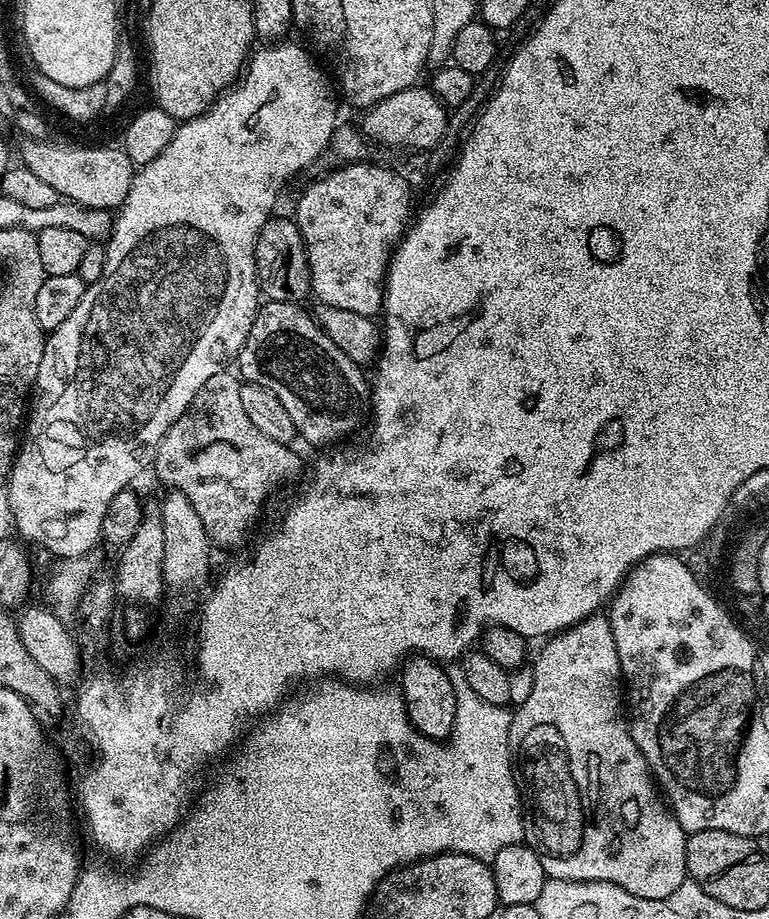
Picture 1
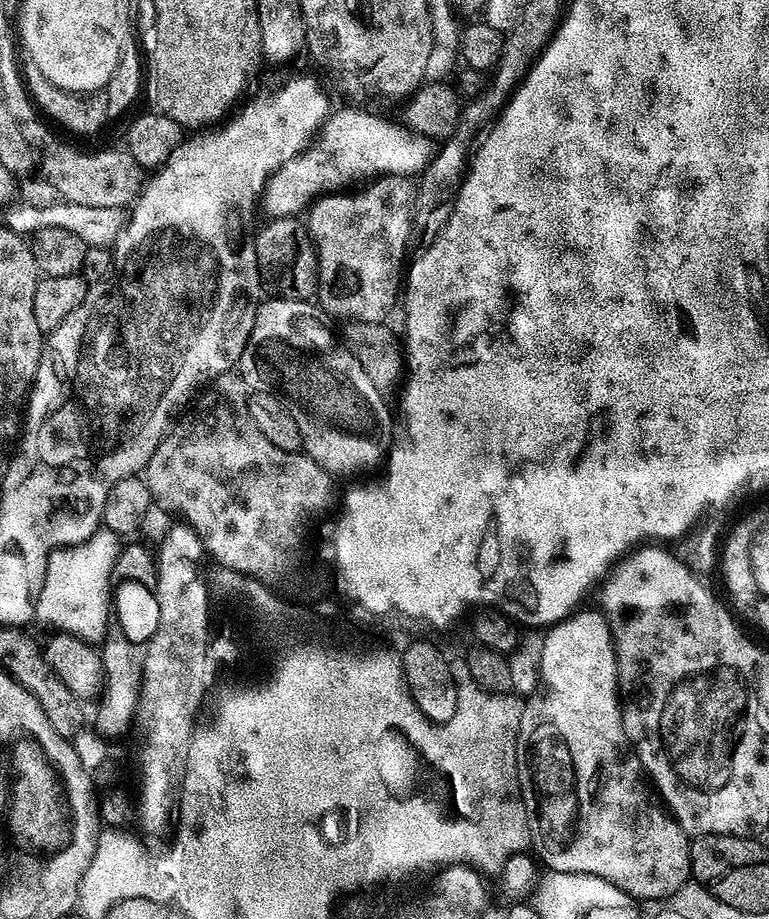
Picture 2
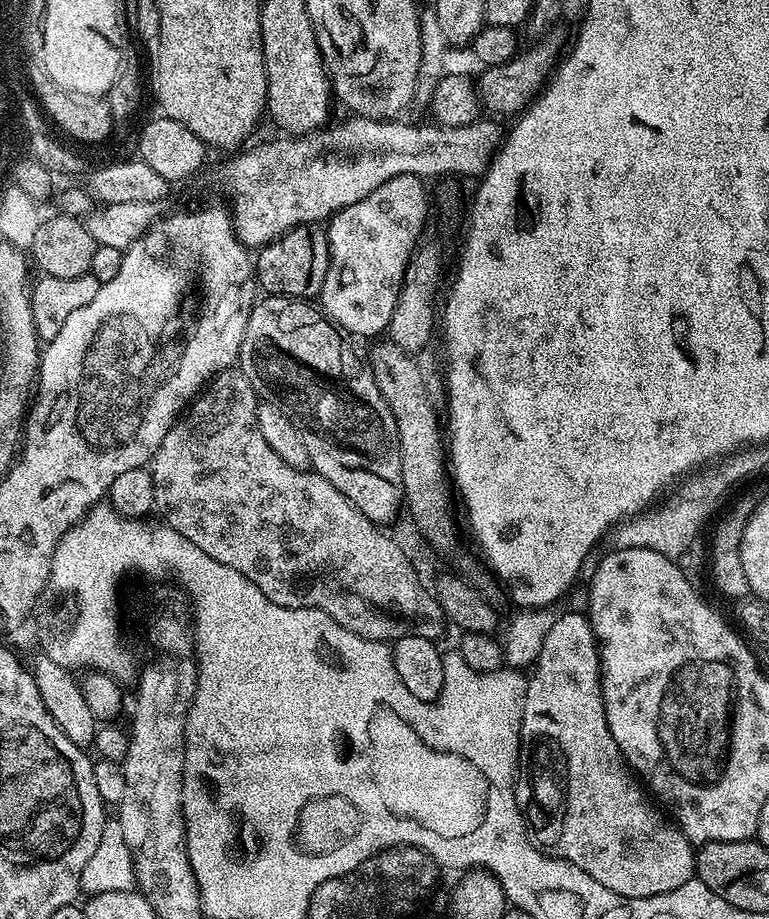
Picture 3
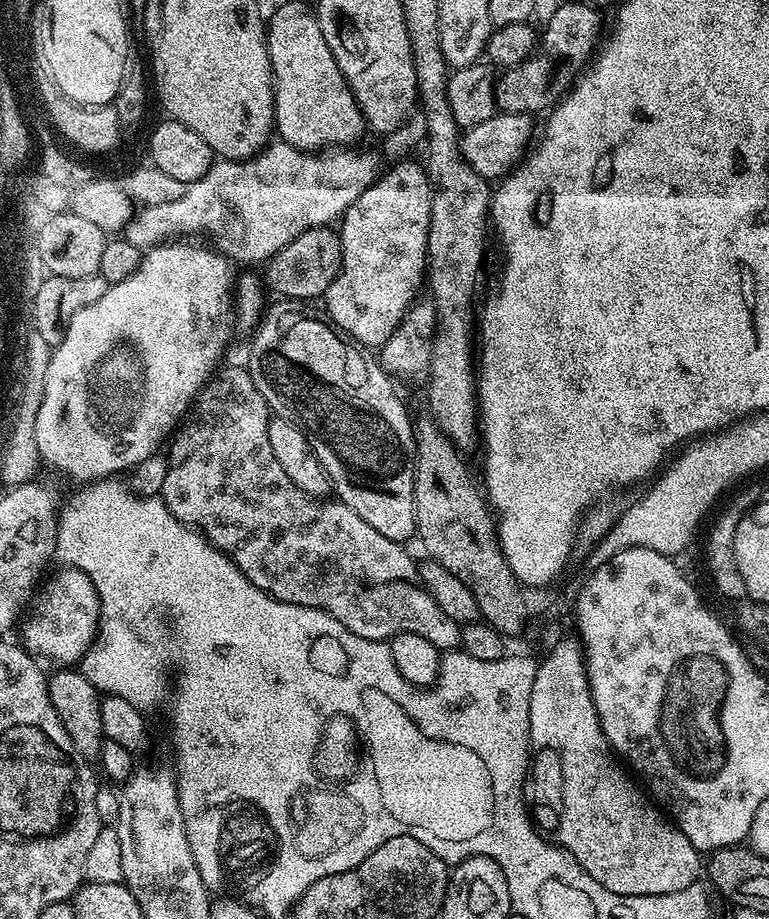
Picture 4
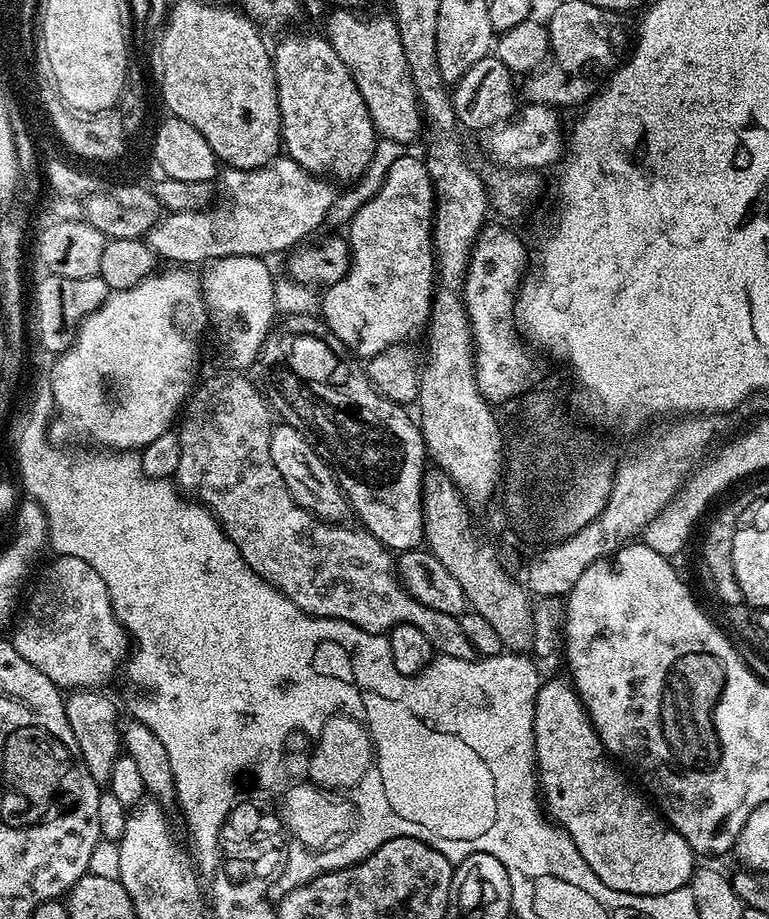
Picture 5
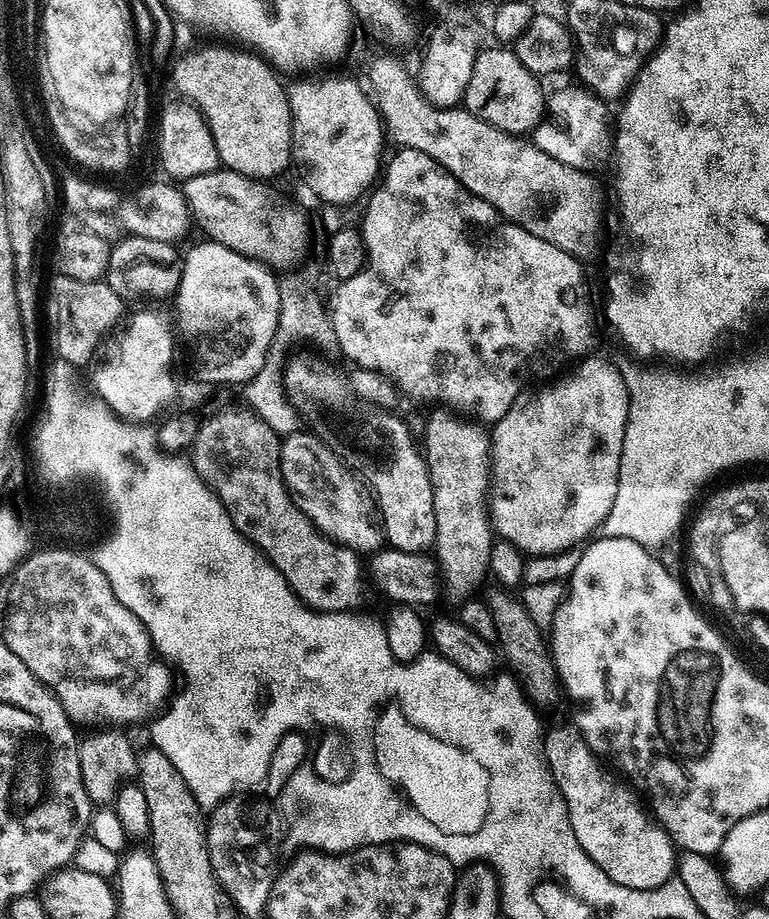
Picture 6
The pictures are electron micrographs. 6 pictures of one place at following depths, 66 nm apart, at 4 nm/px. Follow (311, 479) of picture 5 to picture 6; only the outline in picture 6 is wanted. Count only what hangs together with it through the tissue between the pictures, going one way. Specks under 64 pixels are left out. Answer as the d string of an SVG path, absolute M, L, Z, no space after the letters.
M297 430L285 435L279 441L278 455L284 485L292 495L292 500L308 515L317 530L338 544L355 549L358 554L375 553L385 543L365 489L344 461L339 460L336 453L326 447L311 430Z

